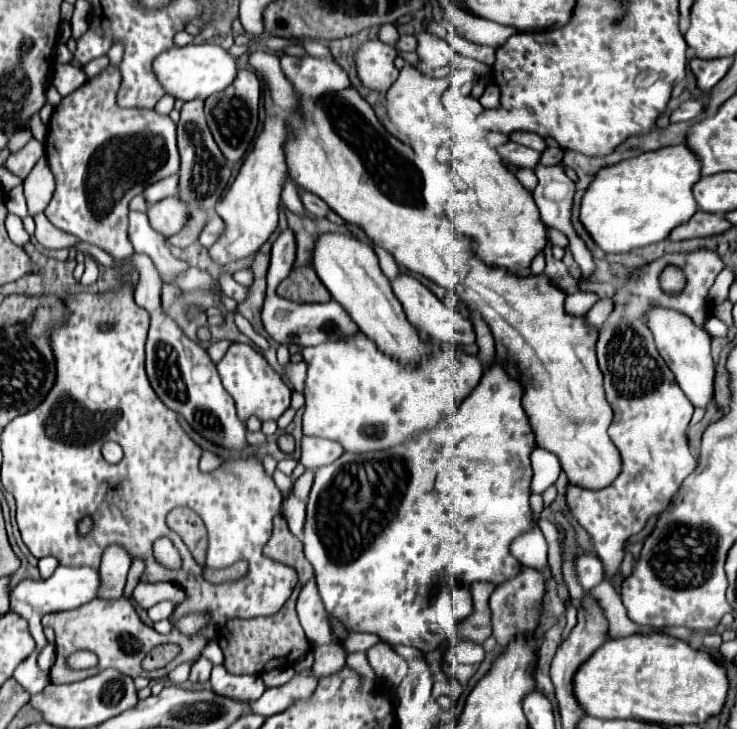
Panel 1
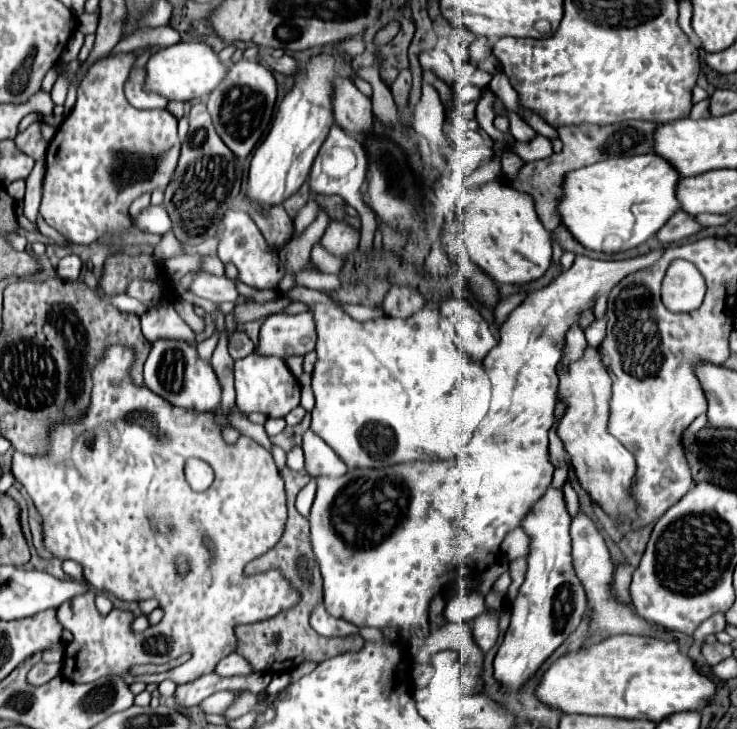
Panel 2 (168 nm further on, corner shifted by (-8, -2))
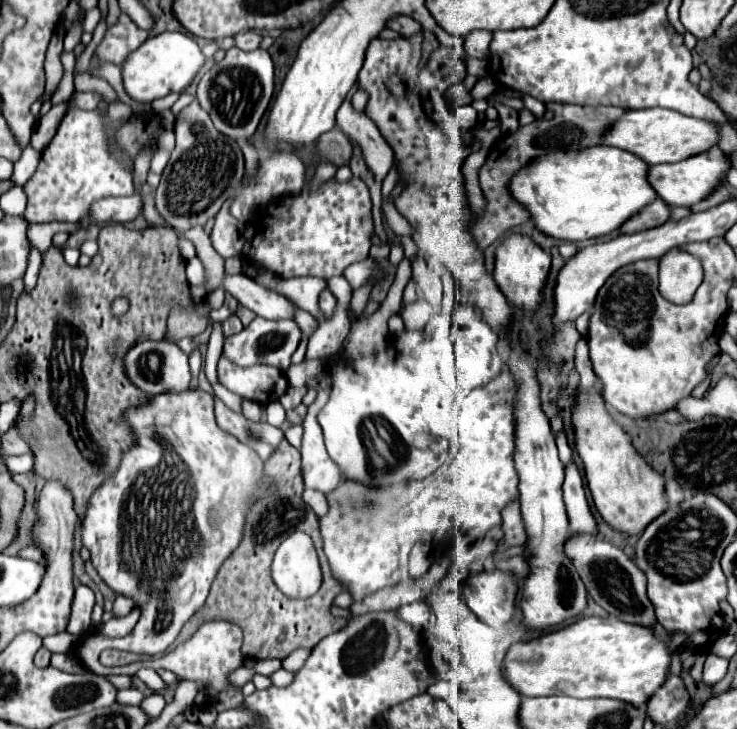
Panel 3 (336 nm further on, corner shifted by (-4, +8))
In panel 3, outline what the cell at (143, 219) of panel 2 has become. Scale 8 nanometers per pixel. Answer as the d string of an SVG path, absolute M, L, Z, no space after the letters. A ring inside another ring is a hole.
M139 193L131 197L107 197L93 203L91 215L99 223L129 223L143 213L143 197Z

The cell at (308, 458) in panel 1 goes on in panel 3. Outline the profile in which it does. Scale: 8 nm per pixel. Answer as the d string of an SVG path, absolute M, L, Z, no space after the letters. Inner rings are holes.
M317 397L309 405L309 413L303 421L303 447L301 447L303 481L307 487L317 489L321 493L333 491L339 485L339 481L343 481L341 467L333 463L331 457L327 455L321 427L315 419L325 403L327 403L327 397Z

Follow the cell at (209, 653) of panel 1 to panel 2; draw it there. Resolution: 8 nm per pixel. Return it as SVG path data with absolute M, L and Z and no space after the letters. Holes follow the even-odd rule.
M239 653L227 655L215 669L217 675L221 677L233 677L233 675L251 675L253 669L249 663L245 663L245 659Z

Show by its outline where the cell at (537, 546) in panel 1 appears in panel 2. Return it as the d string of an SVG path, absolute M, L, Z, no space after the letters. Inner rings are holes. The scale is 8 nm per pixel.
M517 527L517 529L509 531L509 535L503 539L501 549L503 549L503 553L505 553L505 557L509 561L513 561L517 557L525 557L527 555L527 549L529 549L529 539L523 533L523 529Z

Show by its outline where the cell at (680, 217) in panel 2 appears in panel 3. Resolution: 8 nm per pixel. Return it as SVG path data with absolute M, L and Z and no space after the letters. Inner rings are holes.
M655 199L651 205L641 209L641 213L637 213L637 217L631 217L629 221L625 221L625 225L621 227L621 233L637 233L637 231L653 229L653 227L669 221L669 217L671 217L671 207L665 201Z

